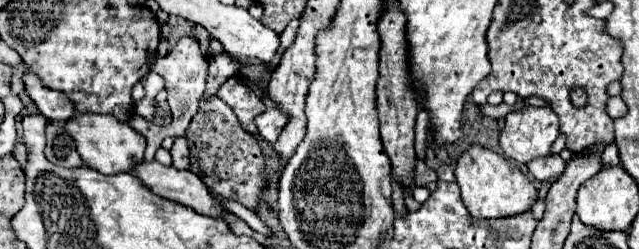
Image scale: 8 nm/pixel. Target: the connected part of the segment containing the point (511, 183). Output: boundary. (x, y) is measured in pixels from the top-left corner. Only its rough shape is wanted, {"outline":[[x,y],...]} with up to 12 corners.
{"outline":[[480,145],[454,173],[476,219],[530,211],[536,187],[506,157]]}

